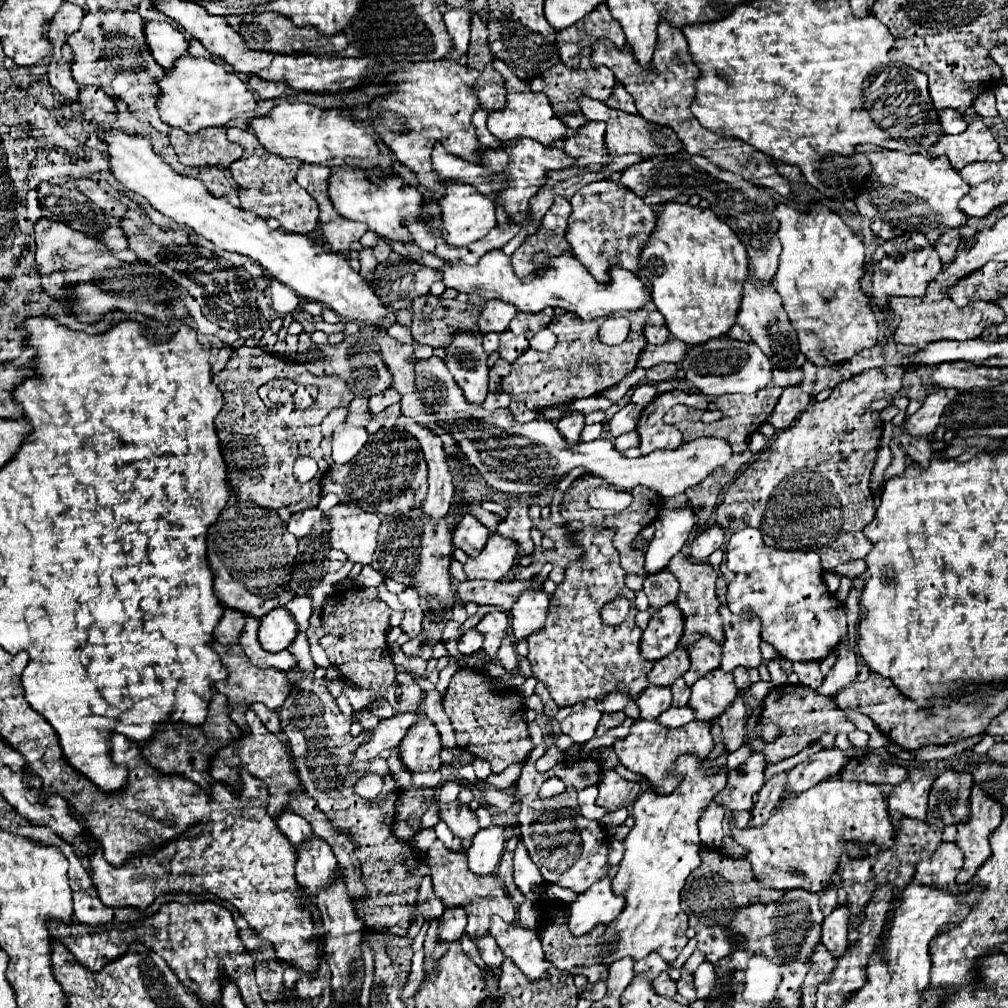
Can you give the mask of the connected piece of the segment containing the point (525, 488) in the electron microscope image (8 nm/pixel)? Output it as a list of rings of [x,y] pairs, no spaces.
[[[440,357],[416,359],[416,389],[422,403],[434,417],[438,419],[438,427],[444,429],[458,445],[458,449],[466,455],[468,463],[476,467],[476,471],[484,477],[484,481],[496,491],[504,493],[536,493],[544,487],[554,485],[560,477],[570,473],[576,467],[588,471],[598,479],[608,481],[618,489],[632,489],[636,485],[644,485],[664,499],[684,493],[688,487],[698,485],[710,475],[716,467],[728,463],[732,457],[732,449],[724,439],[718,437],[700,437],[688,443],[682,443],[676,449],[652,451],[650,455],[630,459],[620,455],[614,449],[610,439],[594,439],[590,443],[574,443],[570,445],[552,421],[534,419],[528,423],[518,423],[510,409],[486,411],[480,405],[468,403],[464,391],[454,383],[448,373],[444,361]]]

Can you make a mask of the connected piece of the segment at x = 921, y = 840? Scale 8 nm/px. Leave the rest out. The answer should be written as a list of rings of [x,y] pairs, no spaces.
[[[902,817],[900,821],[894,823],[896,831],[892,837],[892,845],[888,849],[878,849],[878,845],[868,843],[866,845],[866,853],[864,857],[852,859],[850,855],[842,853],[840,857],[840,865],[838,865],[838,879],[840,879],[840,887],[844,887],[844,891],[848,893],[848,941],[854,943],[858,939],[858,931],[856,927],[860,925],[860,919],[864,919],[864,903],[868,903],[868,895],[872,893],[872,887],[876,887],[876,883],[896,883],[896,891],[900,891],[900,887],[904,887],[904,883],[908,883],[908,879],[912,879],[914,875],[914,867],[916,867],[916,859],[924,859],[924,855],[930,855],[932,847],[936,847],[936,843],[940,843],[942,839],[942,819],[936,817],[932,823],[928,821],[920,821],[920,819],[906,819]]]

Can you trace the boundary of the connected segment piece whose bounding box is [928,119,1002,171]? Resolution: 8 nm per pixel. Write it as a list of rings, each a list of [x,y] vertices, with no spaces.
[[[970,121],[966,131],[958,135],[940,135],[928,149],[930,157],[946,155],[950,165],[960,171],[972,161],[1000,161],[1002,153],[996,145],[996,137],[982,121]]]

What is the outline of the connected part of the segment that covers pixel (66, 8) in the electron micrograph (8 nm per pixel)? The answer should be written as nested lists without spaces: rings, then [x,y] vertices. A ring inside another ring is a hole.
[[[64,3],[60,7],[60,11],[56,13],[56,17],[52,19],[52,31],[50,31],[50,39],[52,39],[52,47],[54,47],[54,59],[62,57],[62,45],[66,43],[68,35],[76,33],[80,29],[84,11],[78,5],[72,3]]]

